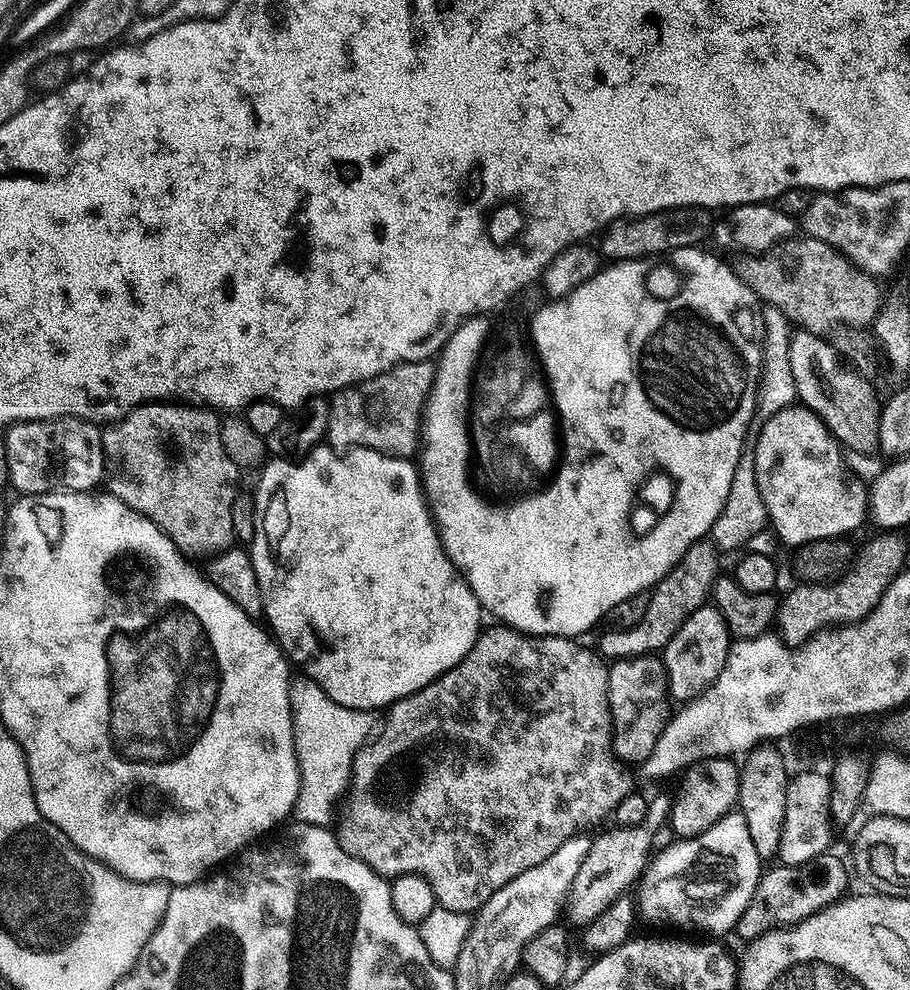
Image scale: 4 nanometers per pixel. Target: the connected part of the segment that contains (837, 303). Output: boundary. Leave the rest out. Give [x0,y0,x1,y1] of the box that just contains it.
[734,234,882,336]

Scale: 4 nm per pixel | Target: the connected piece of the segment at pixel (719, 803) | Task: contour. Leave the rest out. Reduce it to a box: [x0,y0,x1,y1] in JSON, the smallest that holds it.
[670,756,740,838]

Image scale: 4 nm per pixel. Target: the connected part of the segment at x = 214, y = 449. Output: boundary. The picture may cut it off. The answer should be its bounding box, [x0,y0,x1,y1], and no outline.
[102,402,242,558]

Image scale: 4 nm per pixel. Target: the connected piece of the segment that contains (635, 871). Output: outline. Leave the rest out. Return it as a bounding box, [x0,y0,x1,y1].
[566,822,654,926]

